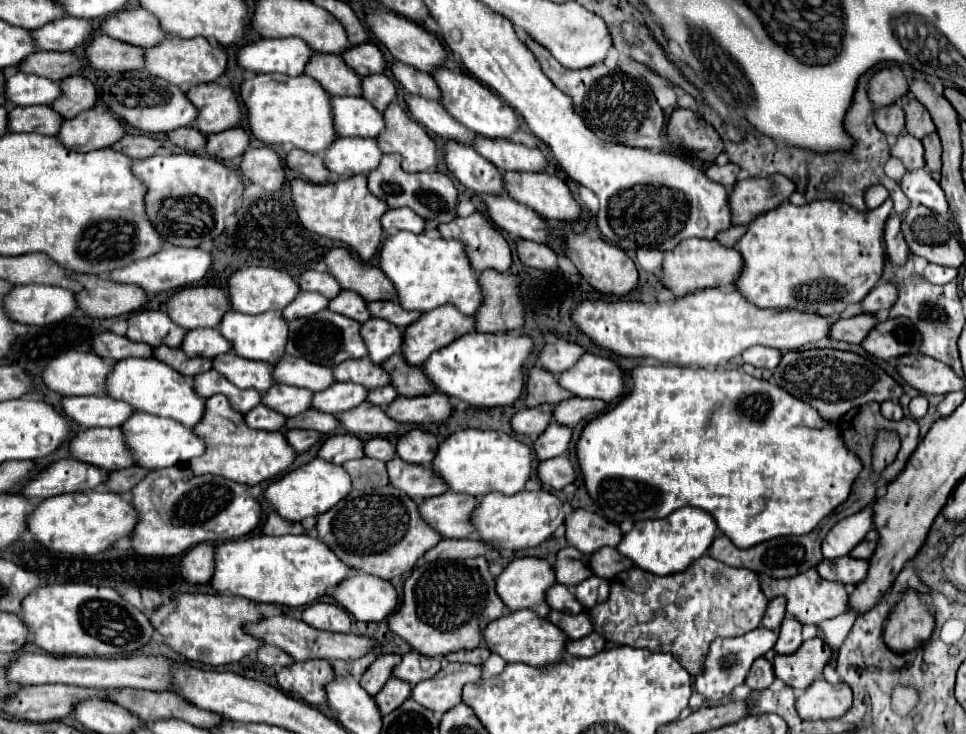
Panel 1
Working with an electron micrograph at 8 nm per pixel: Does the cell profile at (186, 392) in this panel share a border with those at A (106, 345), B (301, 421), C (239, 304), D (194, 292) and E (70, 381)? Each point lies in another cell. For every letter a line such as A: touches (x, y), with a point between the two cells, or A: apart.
A: touches (133, 356)
B: apart
C: apart
D: apart
E: touches (106, 378)

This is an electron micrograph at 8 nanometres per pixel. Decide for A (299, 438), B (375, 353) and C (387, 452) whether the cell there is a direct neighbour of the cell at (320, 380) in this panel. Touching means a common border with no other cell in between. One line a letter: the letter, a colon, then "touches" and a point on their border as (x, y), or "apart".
A: apart
B: apart
C: apart

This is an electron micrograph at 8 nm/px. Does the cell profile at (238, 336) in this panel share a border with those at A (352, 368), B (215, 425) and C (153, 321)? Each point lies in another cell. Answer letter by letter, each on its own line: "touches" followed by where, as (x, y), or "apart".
A: apart
B: apart
C: apart

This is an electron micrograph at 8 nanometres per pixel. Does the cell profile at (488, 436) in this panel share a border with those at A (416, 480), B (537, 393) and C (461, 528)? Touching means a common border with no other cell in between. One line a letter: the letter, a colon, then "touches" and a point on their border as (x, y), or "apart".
A: touches (441, 477)
B: apart
C: touches (465, 493)

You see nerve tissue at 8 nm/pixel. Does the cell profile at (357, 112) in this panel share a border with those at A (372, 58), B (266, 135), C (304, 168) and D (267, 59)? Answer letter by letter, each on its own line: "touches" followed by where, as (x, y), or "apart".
A: apart
B: touches (331, 117)
C: apart
D: apart

